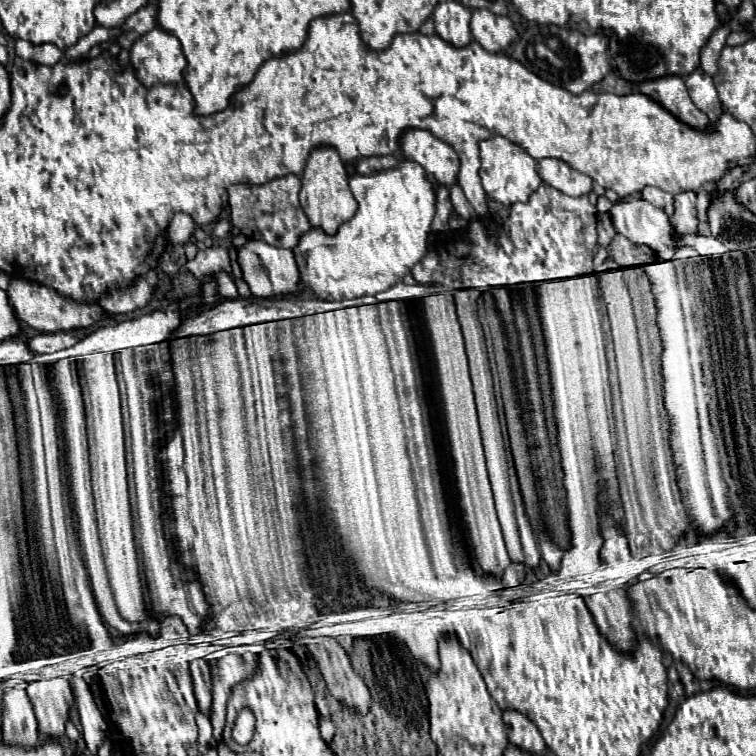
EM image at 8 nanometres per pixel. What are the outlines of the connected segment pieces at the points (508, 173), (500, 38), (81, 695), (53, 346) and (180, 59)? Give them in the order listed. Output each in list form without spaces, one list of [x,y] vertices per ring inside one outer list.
[[[502,135],[480,141],[480,181],[488,199],[494,199],[504,205],[514,205],[518,201],[526,201],[530,193],[538,189],[542,179],[536,173],[536,159],[532,159],[524,149],[514,145]]]
[[[488,9],[472,11],[470,31],[474,41],[478,41],[490,53],[504,53],[516,39],[512,21],[504,15],[494,15]]]
[[[76,673],[72,677],[72,689],[74,689],[74,697],[76,697],[76,705],[80,711],[80,721],[82,721],[82,729],[84,729],[84,741],[90,749],[90,753],[96,753],[96,747],[106,739],[106,721],[102,717],[102,713],[98,711],[90,685],[82,679],[82,673]]]
[[[60,331],[60,333],[40,333],[28,339],[28,345],[32,353],[54,353],[72,347],[76,341],[78,337],[72,331]]]
[[[154,27],[132,45],[130,63],[136,69],[136,77],[146,87],[158,83],[176,85],[184,81],[186,57],[182,45],[162,27]]]

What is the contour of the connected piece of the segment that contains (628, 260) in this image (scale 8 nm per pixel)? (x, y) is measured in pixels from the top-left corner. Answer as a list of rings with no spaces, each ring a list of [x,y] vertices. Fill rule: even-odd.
[[[614,235],[612,243],[608,245],[608,257],[618,263],[618,267],[638,267],[658,261],[658,255],[650,247],[632,243],[622,235]]]

